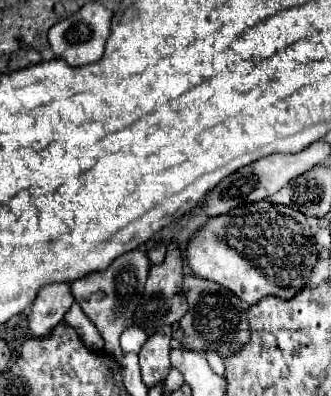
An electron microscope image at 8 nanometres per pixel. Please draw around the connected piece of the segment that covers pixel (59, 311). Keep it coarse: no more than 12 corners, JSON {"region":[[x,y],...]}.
{"region":[[69,284],[43,286],[31,306],[33,336],[47,336],[69,312]]}

